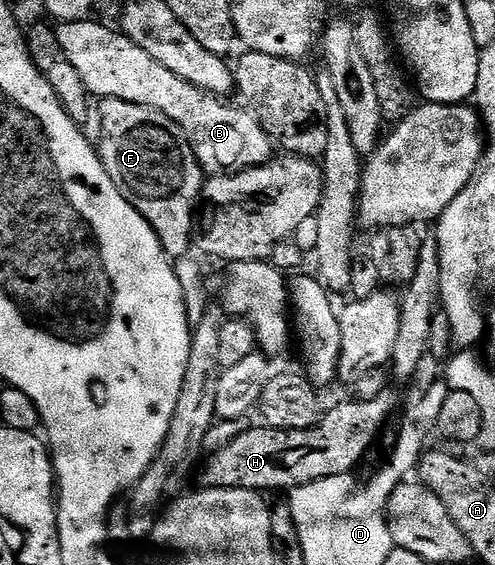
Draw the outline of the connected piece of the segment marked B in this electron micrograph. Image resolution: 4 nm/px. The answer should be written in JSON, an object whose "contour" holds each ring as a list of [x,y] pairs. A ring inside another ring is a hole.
{"contour":[[[92,17],[70,20],[56,27],[62,58],[78,69],[89,96],[121,99],[158,109],[158,113],[170,117],[170,121],[182,129],[205,172],[228,173],[236,168],[259,166],[273,158],[274,140],[251,110],[235,107],[227,98],[190,85],[190,81],[178,77],[178,73],[170,73],[166,65],[154,61],[146,49],[138,49],[123,31],[94,20]]]}

